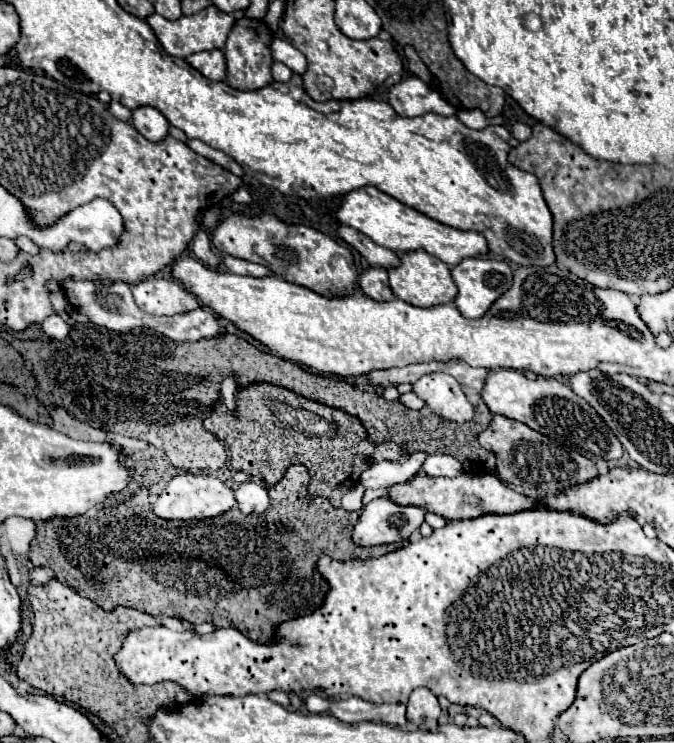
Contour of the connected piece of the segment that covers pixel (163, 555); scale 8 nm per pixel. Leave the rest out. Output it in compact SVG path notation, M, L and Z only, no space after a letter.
M292 464L284 478L274 484L270 488L270 508L262 514L242 514L238 508L232 508L228 512L224 512L222 516L216 518L208 518L208 520L188 520L188 522L180 522L180 520L164 520L158 518L152 512L152 506L148 502L148 488L140 486L136 488L134 496L124 500L122 504L112 504L106 508L100 508L94 516L74 516L74 518L52 518L46 522L36 522L36 536L30 542L30 550L28 550L28 558L36 564L36 566L48 566L54 570L54 576L64 582L66 586L74 588L80 596L90 598L92 602L96 602L102 610L114 610L116 606L128 606L128 608L136 608L142 612L148 612L152 616L168 616L168 618L180 618L186 620L190 624L202 624L202 622L210 622L214 624L214 628L236 628L240 630L248 640L258 642L258 644L274 644L276 642L276 630L282 622L312 614L316 608L322 606L326 594L328 594L328 582L320 576L316 564L322 556L330 556L334 560L340 562L348 562L348 560L358 560L358 558L370 558L370 556L382 556L394 548L398 548L398 544L382 544L382 546L358 546L352 540L352 532L354 532L354 524L358 522L358 512L346 512L342 508L334 508L326 498L314 498L308 500L308 484L310 484L310 474L308 468L304 464Z

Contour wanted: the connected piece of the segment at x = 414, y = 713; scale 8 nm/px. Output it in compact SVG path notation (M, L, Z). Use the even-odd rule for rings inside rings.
M428 688L412 690L410 700L408 700L408 710L406 710L406 716L410 722L422 724L422 720L426 720L426 718L436 720L440 716L440 712L442 710L440 710L438 698Z

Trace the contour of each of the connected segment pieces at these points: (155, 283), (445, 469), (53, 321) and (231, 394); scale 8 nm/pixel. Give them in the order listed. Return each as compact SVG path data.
M148 278L132 286L136 304L150 314L170 316L200 308L198 300L190 296L182 286L166 278Z
M430 454L422 466L428 476L460 476L462 464L448 454Z
M58 314L48 316L48 318L42 322L42 330L44 330L50 338L54 338L54 340L64 340L64 338L68 336L68 326L66 326L66 322L64 322Z
M226 378L222 382L220 394L222 394L222 398L224 398L226 406L228 406L228 412L236 414L236 382L234 382L234 378Z

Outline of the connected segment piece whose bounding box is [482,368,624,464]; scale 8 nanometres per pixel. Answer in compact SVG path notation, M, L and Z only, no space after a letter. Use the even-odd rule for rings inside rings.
M496 368L486 378L482 398L492 414L502 414L506 418L524 422L532 430L580 452L588 460L602 464L608 460L622 458L624 448L602 416L578 394L572 392L570 384L556 378L536 378L528 380L520 370Z

